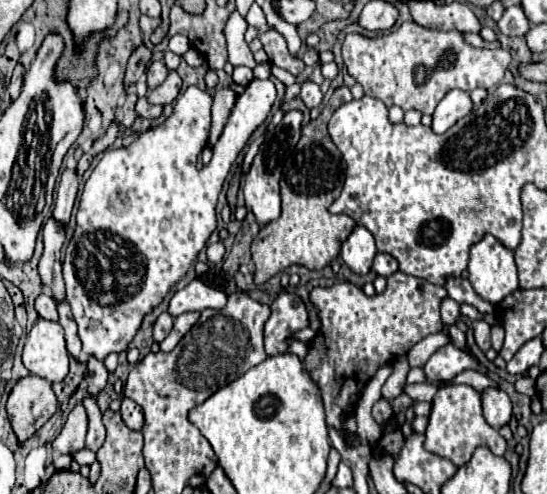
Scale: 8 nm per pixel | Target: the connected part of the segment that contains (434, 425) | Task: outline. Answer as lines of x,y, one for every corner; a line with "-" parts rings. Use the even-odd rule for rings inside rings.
454,385
454,387
438,389
432,401
432,413
426,427
424,447
440,457
450,459
456,467
460,467
470,461
474,449
480,445
488,447
494,455
506,453
506,439
496,429
492,429
482,415
480,393
470,385

